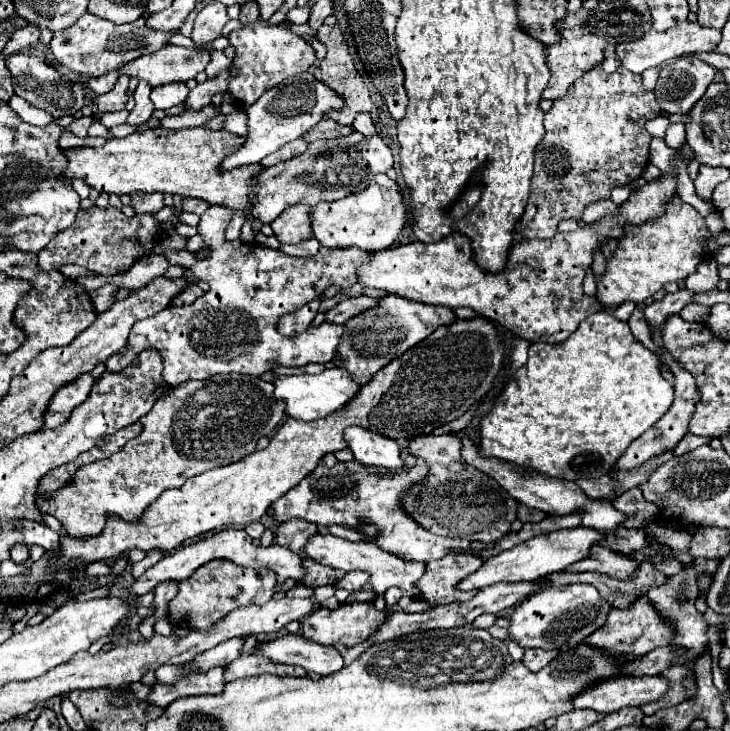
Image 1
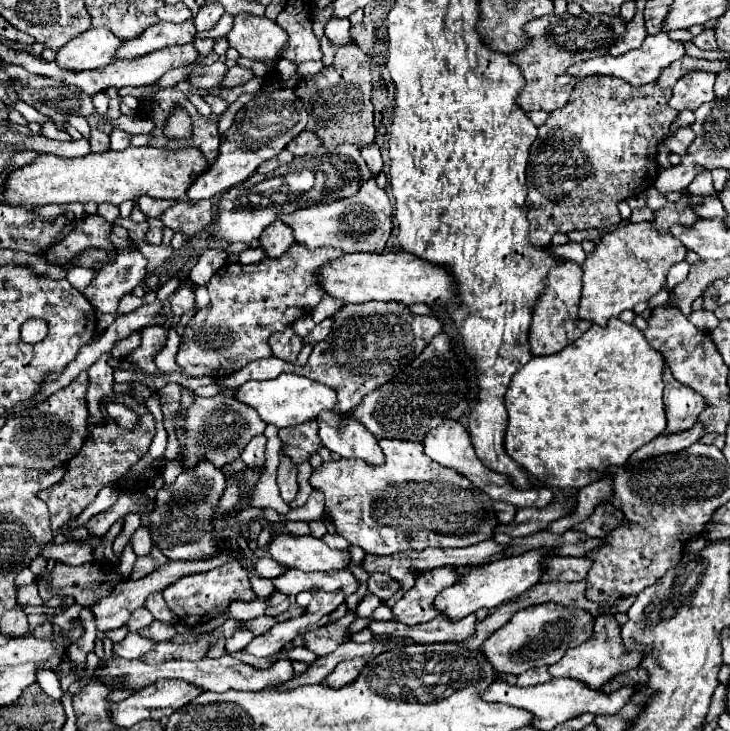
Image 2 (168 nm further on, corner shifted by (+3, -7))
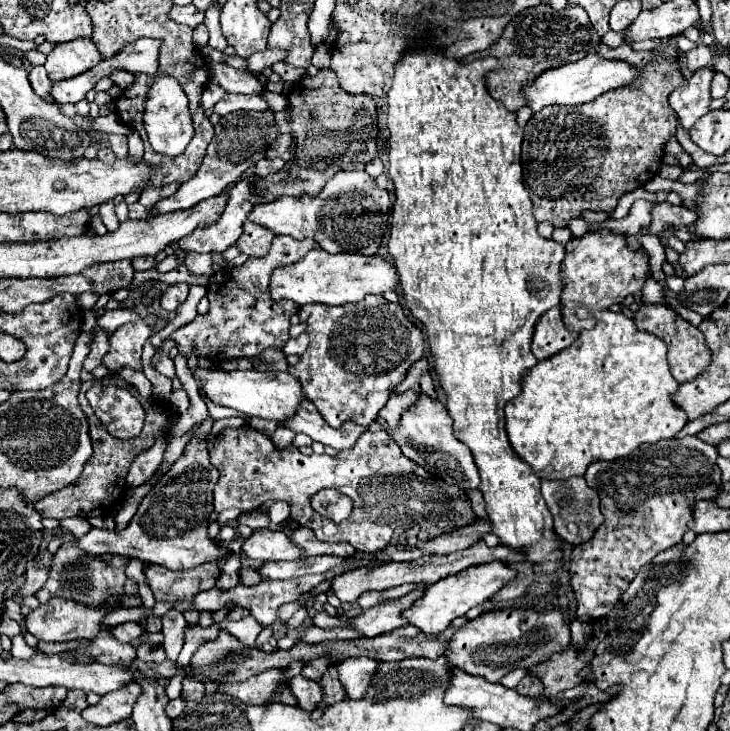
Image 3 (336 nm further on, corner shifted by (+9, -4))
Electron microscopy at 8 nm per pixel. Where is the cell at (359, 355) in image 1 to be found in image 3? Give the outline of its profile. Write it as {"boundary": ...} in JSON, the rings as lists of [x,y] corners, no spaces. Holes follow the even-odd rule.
{"boundary":[[[369,295],[359,303],[339,307],[305,305],[299,309],[299,317],[301,321],[309,323],[307,331],[311,343],[301,355],[301,361],[291,367],[291,373],[301,381],[309,401],[315,403],[319,413],[333,427],[341,425],[341,421],[357,421],[361,425],[369,425],[379,409],[387,403],[393,387],[405,377],[407,369],[425,353],[425,335],[419,325],[407,317],[401,305],[389,303],[381,295]]]}

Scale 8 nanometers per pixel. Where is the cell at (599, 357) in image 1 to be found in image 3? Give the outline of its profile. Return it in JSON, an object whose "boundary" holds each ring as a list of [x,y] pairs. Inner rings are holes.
{"boundary":[[[601,311],[601,313],[595,313],[595,319],[597,319],[597,325],[589,331],[581,331],[579,333],[579,339],[569,345],[567,349],[559,351],[557,355],[545,359],[545,361],[539,361],[533,369],[529,369],[525,373],[525,377],[521,379],[521,393],[517,397],[513,397],[507,405],[505,405],[505,421],[507,421],[507,435],[509,435],[509,443],[513,447],[513,451],[525,461],[531,465],[533,473],[539,477],[539,479],[569,479],[569,477],[577,477],[577,475],[583,475],[587,471],[587,467],[595,461],[613,461],[617,457],[623,457],[625,453],[631,453],[633,449],[637,449],[637,445],[641,443],[655,443],[659,439],[671,439],[677,431],[681,431],[687,423],[687,415],[683,413],[683,409],[679,409],[673,401],[671,401],[671,395],[677,391],[679,383],[673,379],[671,371],[669,371],[669,365],[667,365],[667,347],[663,345],[663,341],[651,333],[643,333],[639,329],[635,329],[635,323],[633,319],[625,317],[623,313],[613,313],[613,311]]]}

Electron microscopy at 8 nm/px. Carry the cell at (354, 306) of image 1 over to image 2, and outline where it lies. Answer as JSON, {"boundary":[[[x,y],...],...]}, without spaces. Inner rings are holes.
{"boundary":[[[325,318],[321,324],[317,324],[317,326],[303,338],[303,344],[309,344],[309,346],[319,344],[319,342],[329,334],[329,330],[331,330],[331,322],[333,322],[333,320]]]}

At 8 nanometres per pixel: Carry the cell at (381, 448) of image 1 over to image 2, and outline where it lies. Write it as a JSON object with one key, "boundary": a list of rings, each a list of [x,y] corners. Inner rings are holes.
{"boundary":[[[323,412],[323,416],[317,416],[315,420],[319,424],[319,438],[331,452],[337,452],[343,458],[361,458],[373,466],[383,464],[385,458],[375,436],[357,420],[337,416],[335,412]]]}

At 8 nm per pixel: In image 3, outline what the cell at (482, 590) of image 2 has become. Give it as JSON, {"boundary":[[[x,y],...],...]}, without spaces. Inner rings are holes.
{"boundary":[[[491,561],[491,563],[483,563],[483,565],[473,565],[469,569],[463,569],[461,573],[445,577],[441,583],[429,585],[425,589],[425,595],[421,599],[417,599],[405,611],[405,617],[409,619],[411,625],[421,629],[423,633],[437,635],[437,633],[445,631],[455,617],[465,615],[475,605],[487,603],[501,587],[505,587],[515,577],[517,577],[517,571],[507,567],[507,563],[503,563],[503,561]]]}

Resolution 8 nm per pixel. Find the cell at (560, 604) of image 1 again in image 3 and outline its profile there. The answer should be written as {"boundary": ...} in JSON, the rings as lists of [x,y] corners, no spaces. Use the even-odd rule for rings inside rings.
{"boundary":[[[499,609],[481,613],[477,619],[461,627],[449,643],[447,657],[449,661],[453,661],[453,667],[459,667],[469,675],[485,677],[491,683],[497,683],[509,671],[539,665],[547,661],[553,653],[563,651],[569,645],[571,645],[571,631],[567,615],[563,611]]]}

